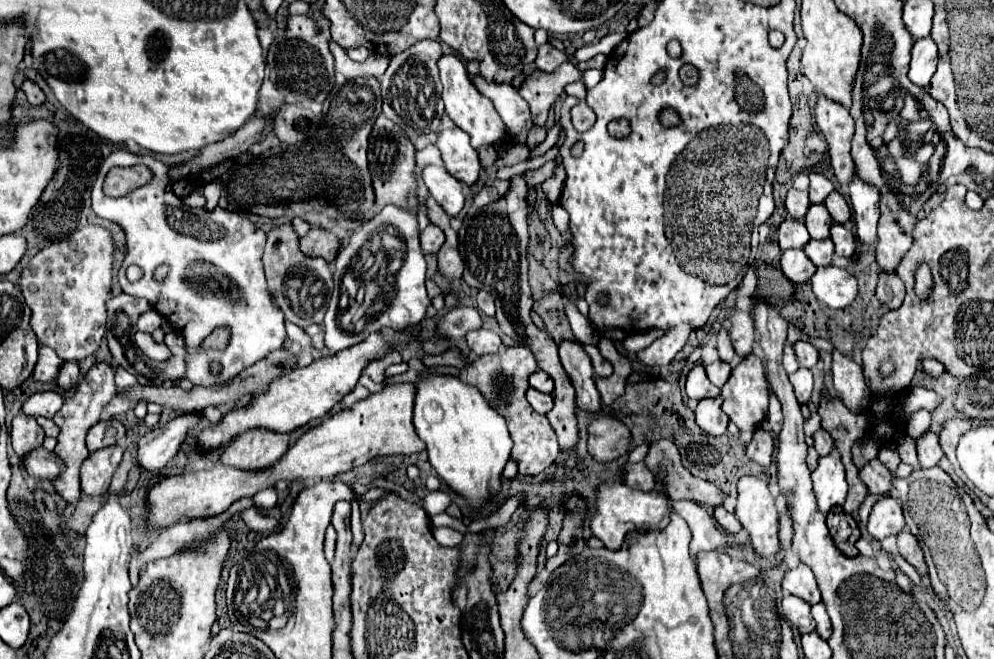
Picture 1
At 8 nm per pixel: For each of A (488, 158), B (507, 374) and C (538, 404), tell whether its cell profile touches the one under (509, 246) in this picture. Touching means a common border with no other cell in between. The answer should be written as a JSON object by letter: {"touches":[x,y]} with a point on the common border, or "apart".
{"A":"apart","B":{"touches":[554,431]},"C":{"touches":[552,407]}}

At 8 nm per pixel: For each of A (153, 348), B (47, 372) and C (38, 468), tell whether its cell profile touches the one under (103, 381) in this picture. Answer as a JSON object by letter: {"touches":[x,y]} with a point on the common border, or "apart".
{"A":"apart","B":"apart","C":{"touches":[62,464]}}

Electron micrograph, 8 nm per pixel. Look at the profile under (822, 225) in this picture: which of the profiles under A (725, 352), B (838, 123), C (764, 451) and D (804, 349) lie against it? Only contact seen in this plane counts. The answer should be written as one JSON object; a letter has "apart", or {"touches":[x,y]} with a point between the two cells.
{"A":"apart","B":"apart","C":"apart","D":"apart"}

